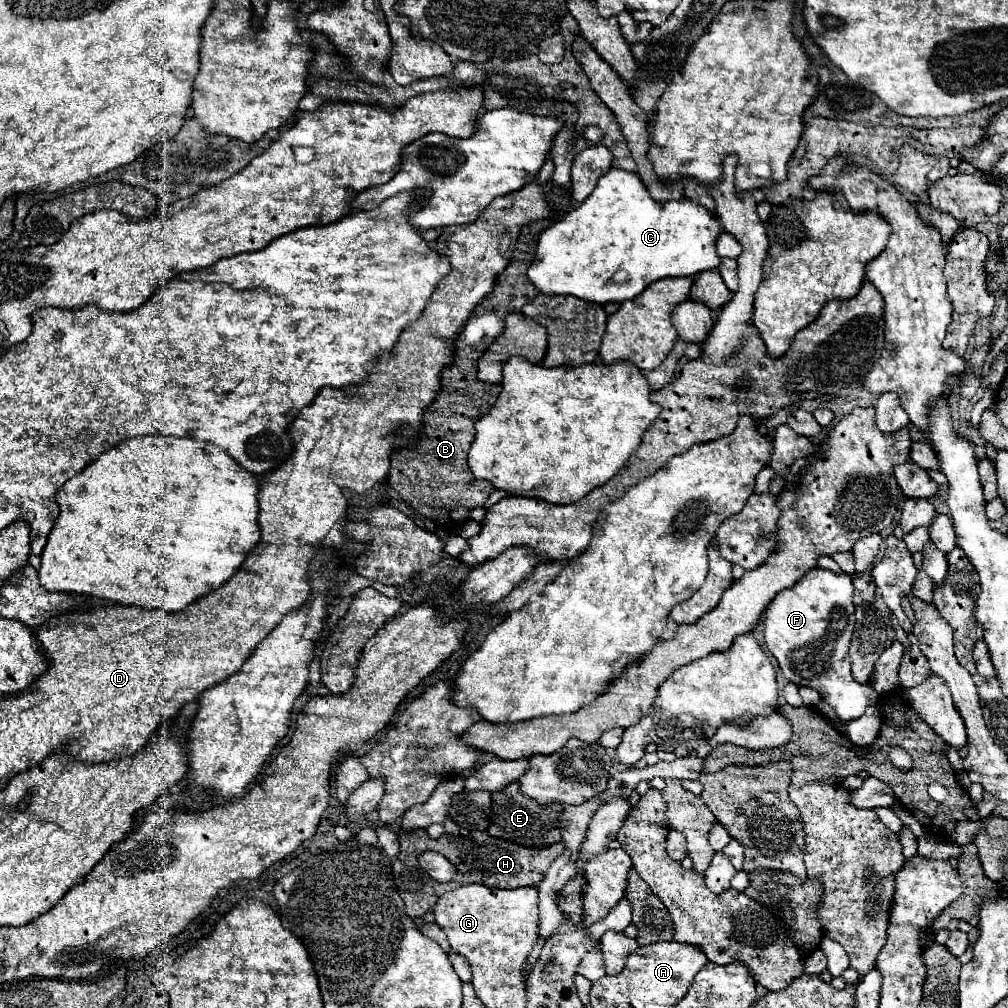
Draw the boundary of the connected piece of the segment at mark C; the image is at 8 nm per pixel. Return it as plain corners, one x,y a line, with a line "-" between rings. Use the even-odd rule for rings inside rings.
611,168
605,176
599,178
595,190
591,192
591,196
581,202
577,208
569,210
561,220
557,220
555,224
551,224
549,228
545,228
539,236
539,244
537,244
537,252
535,252
535,260
531,264
531,268
527,270
527,278
531,280
531,284
537,288
539,294
543,296
577,296
581,300
587,300
587,302
595,302
595,304
609,304
609,302
615,302
615,304
621,304
625,300
633,300
637,298
651,282
655,280
663,280
663,278
675,278
675,276
695,276
697,272
705,272
705,270
713,270
719,266
721,258
717,256
715,252
715,240
717,236
721,234
721,226
719,222
703,208
699,206
697,202
693,200
671,200
671,202
655,202
647,188
643,186
641,178
635,174
635,172
625,172
625,170
619,170
619,168

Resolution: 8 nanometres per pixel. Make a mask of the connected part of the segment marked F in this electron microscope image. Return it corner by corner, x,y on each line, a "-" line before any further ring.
813,568
809,570
793,588
779,592
765,610
765,644
769,652
777,658
785,678
797,686
815,688
821,698
835,710
839,724
845,728
851,720
863,716
867,706
879,702
879,694
869,684
859,684
851,676
849,666
849,642
855,626
855,604
853,604
853,582
847,574
835,574
829,570

